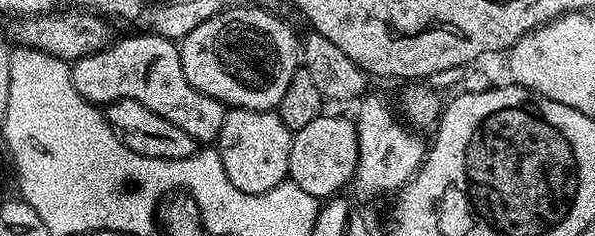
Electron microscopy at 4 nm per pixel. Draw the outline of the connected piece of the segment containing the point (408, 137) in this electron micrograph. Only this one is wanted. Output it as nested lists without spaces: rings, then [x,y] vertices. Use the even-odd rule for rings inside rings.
[[[372,92],[360,99],[355,121],[359,140],[359,160],[355,186],[365,194],[389,194],[400,191],[425,161],[427,146],[416,138],[414,131],[399,117],[398,111],[385,98]]]

